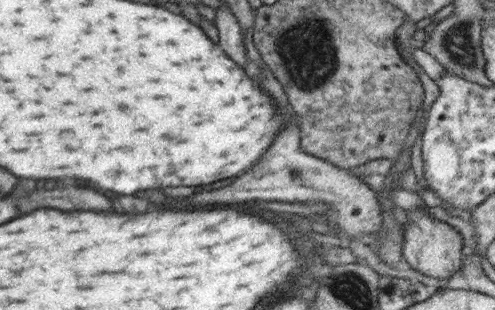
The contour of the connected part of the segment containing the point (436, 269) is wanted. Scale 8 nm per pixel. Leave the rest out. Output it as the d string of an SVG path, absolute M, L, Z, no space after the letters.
M422 211L408 212L409 221L403 225L403 258L407 266L431 278L447 280L462 268L465 251L463 238L457 228L440 222Z

